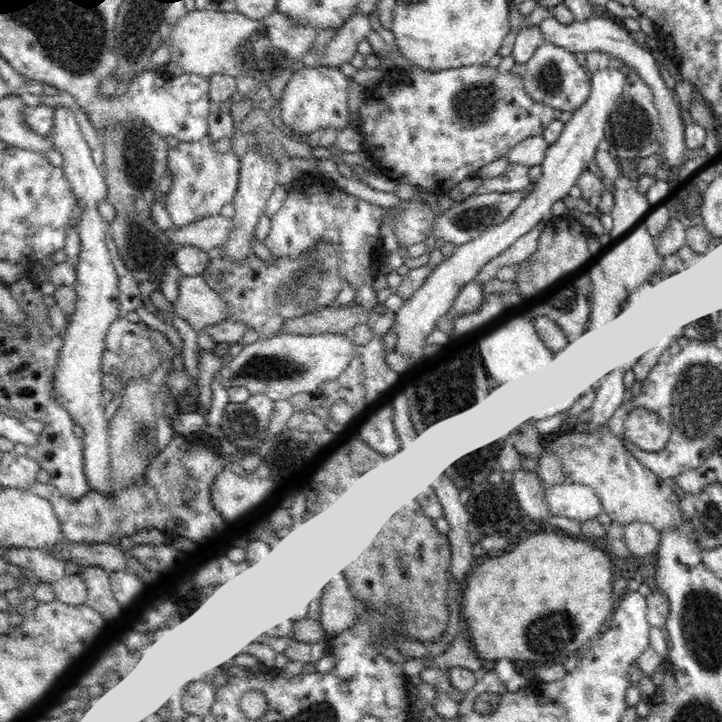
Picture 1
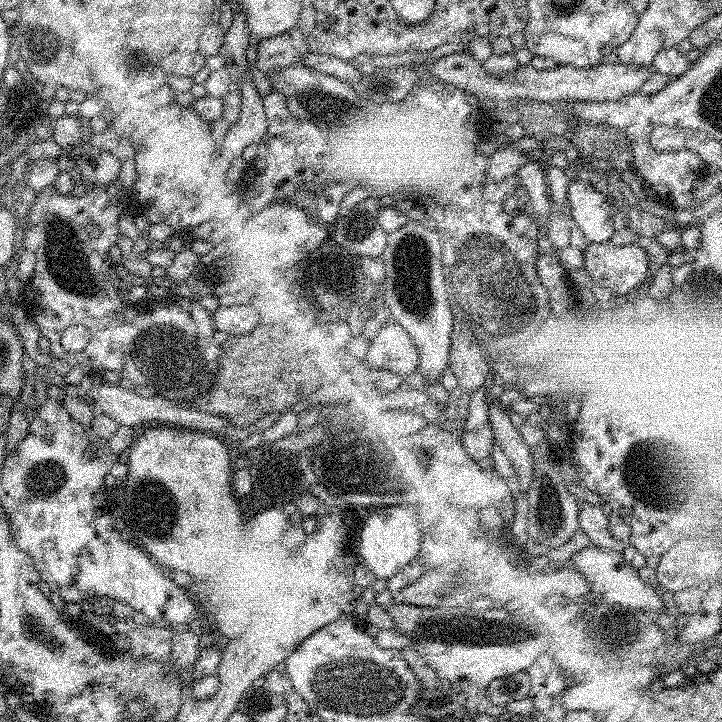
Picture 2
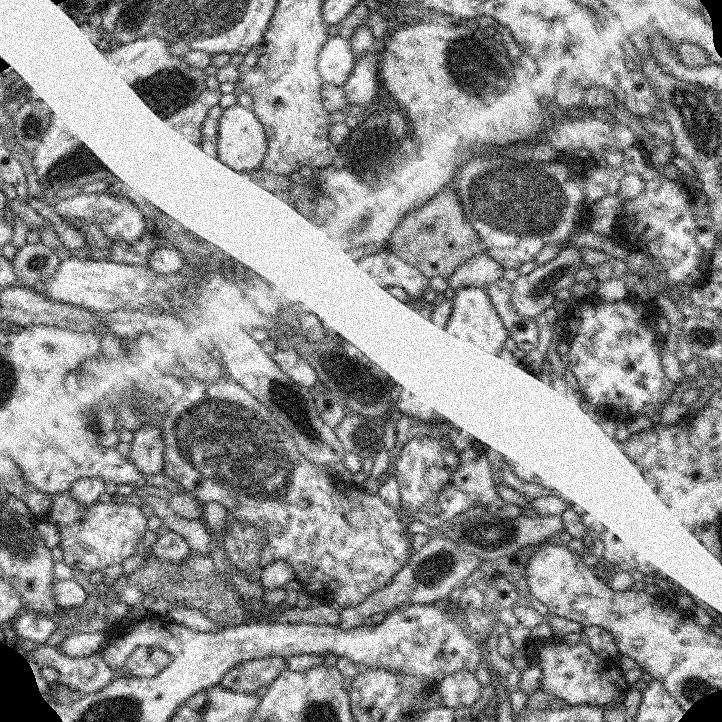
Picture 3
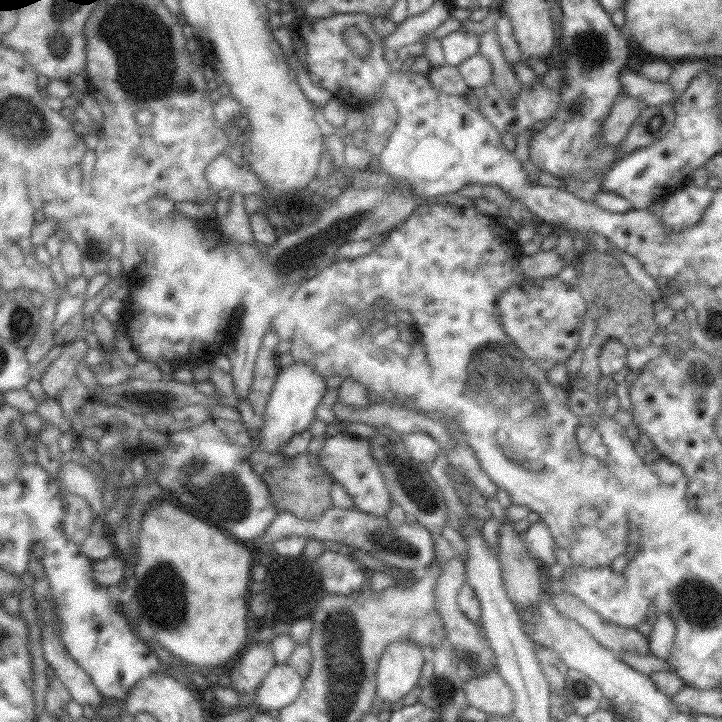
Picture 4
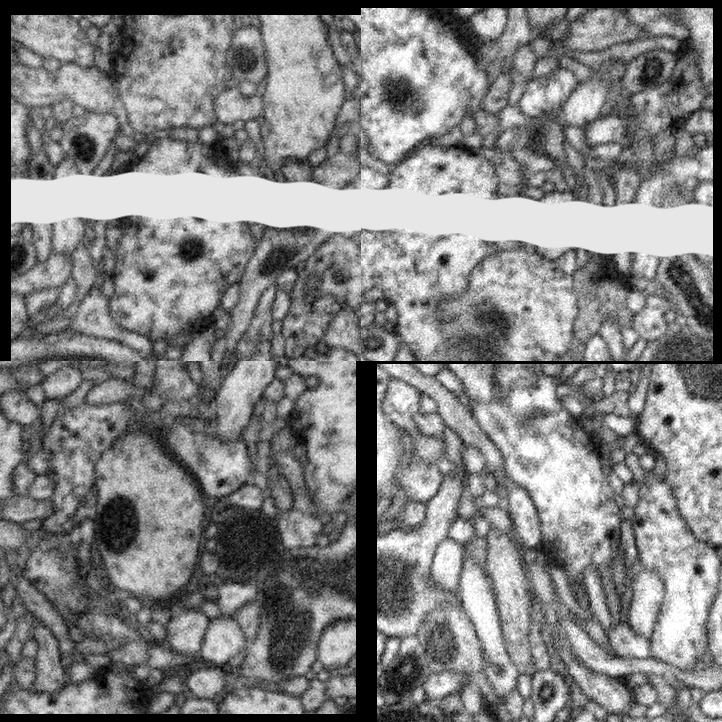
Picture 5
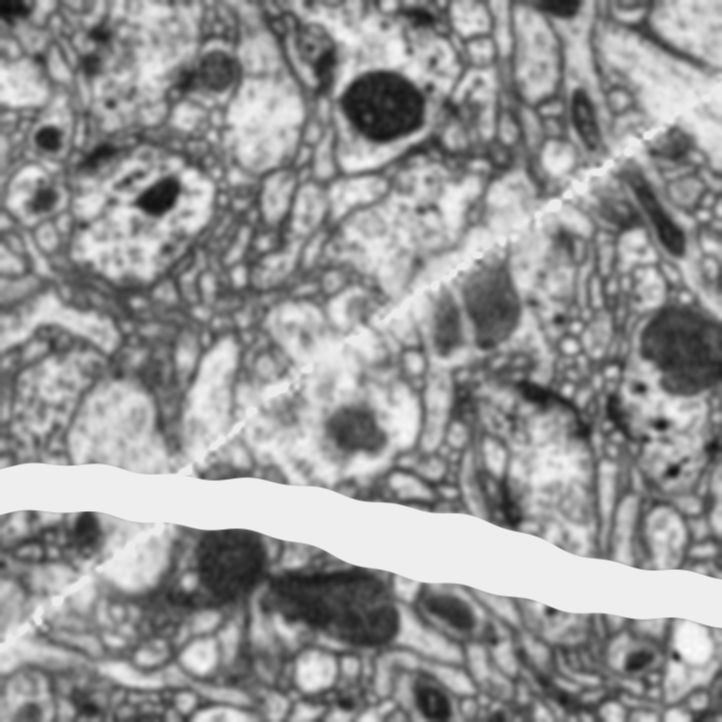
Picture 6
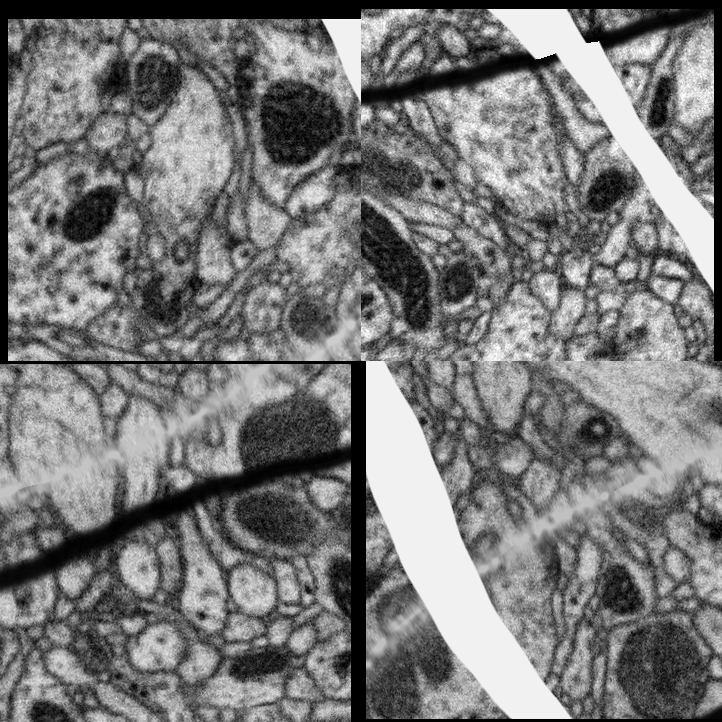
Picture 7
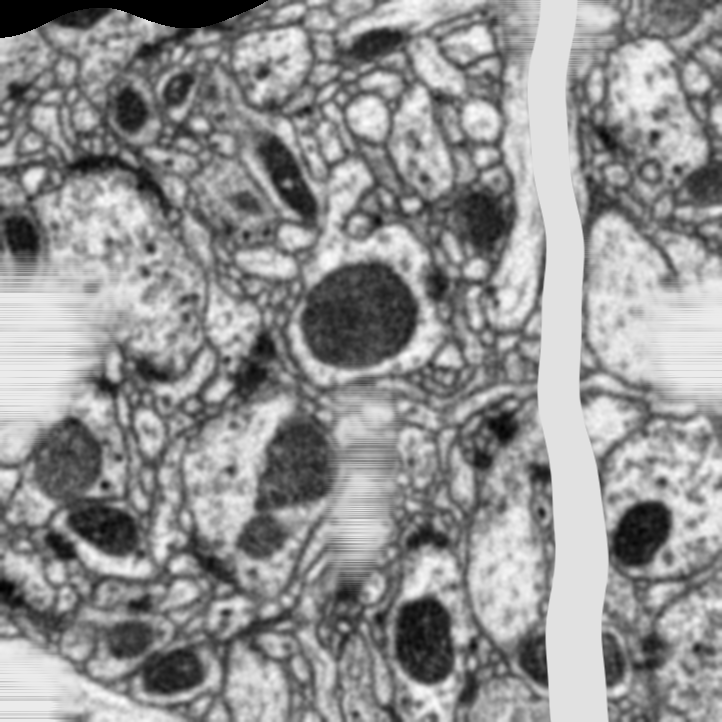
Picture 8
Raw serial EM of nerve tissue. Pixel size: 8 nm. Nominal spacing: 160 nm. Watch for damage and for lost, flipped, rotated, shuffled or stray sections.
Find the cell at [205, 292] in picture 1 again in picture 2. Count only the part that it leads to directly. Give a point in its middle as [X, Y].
[503, 165]

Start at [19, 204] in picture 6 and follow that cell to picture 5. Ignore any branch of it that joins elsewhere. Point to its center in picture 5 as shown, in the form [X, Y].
[67, 232]

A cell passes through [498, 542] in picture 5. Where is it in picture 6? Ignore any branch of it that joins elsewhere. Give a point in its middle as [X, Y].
[487, 680]

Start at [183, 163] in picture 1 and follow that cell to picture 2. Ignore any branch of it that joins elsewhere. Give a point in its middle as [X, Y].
[588, 207]

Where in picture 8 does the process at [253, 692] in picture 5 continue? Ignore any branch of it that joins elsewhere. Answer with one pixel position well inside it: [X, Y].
[476, 41]

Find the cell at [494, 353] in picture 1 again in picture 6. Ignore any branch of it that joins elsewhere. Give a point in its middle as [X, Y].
[315, 672]

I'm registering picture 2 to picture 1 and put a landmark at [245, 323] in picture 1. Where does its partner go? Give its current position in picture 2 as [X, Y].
[464, 228]

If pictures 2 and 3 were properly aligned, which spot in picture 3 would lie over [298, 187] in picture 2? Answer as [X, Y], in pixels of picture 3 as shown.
[436, 457]

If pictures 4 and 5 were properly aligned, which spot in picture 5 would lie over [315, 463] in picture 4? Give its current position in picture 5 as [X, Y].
[281, 416]

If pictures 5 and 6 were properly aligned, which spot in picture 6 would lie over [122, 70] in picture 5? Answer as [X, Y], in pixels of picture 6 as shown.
[91, 76]

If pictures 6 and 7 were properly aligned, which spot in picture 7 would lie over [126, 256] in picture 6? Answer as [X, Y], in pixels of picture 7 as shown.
[57, 300]

